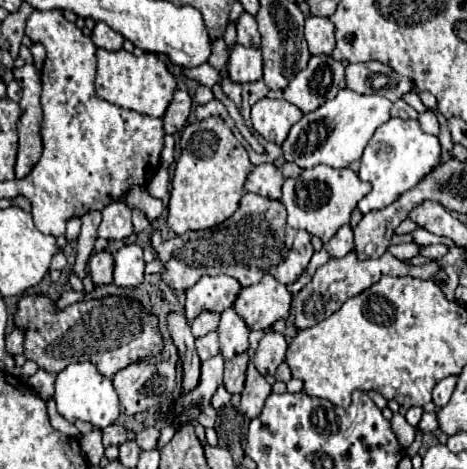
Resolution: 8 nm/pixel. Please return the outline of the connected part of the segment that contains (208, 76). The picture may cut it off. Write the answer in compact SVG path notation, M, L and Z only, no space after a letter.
M203 64L203 68L171 68L171 72L177 76L177 74L187 74L191 78L195 78L197 82L201 82L203 86L209 86L213 88L215 84L221 84L221 74L217 68L213 68L211 64Z

